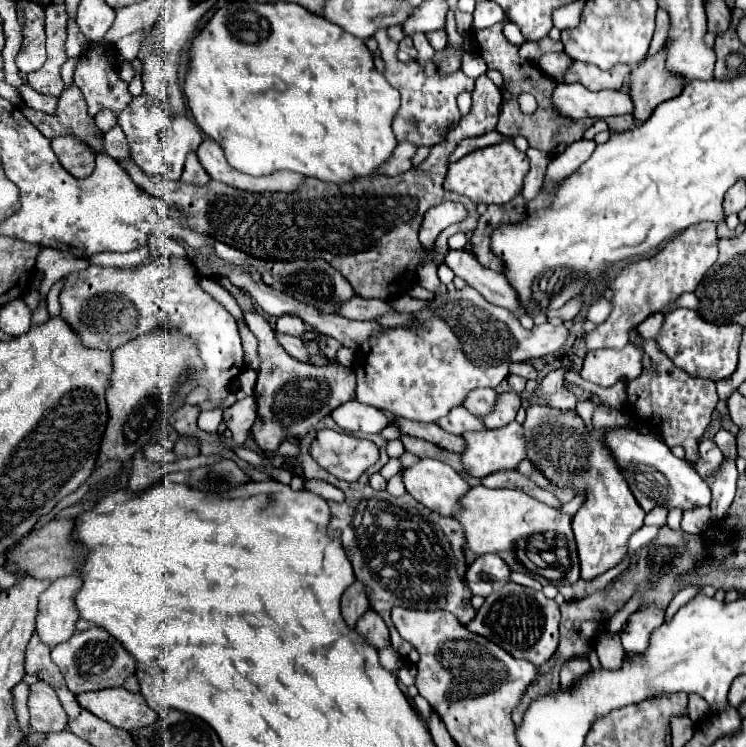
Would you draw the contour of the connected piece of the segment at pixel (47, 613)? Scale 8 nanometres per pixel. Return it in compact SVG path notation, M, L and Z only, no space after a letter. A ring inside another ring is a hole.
M79 574L63 576L51 582L51 586L39 596L37 634L47 646L57 646L69 640L75 632L79 612L75 606L75 594L83 580Z

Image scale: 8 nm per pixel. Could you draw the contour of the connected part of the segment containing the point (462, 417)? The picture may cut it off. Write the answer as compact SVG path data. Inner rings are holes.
M463 406L453 408L453 410L449 412L449 416L441 418L437 424L439 424L445 432L449 432L449 434L459 434L459 436L465 434L465 432L483 432L483 430L487 430L485 424L483 424L477 416L469 414Z

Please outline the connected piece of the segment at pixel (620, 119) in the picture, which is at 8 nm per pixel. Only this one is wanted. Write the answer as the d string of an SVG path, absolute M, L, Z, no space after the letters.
M615 116L615 118L607 118L607 124L609 124L609 130L611 132L623 132L623 130L629 130L633 126L633 116Z

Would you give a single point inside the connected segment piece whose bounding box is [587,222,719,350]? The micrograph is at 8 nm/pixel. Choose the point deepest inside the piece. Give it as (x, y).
(646, 287)

